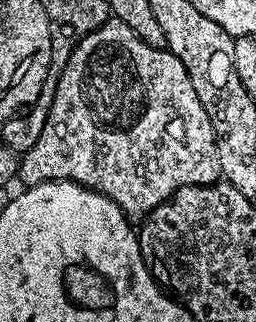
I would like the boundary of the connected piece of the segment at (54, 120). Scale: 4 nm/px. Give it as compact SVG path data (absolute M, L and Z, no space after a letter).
M110 17L109 21L99 28L95 28L95 32L80 35L76 42L77 47L70 52L69 59L66 60L65 67L62 68L61 75L57 78L57 87L52 87L53 99L51 108L47 112L47 120L43 124L43 132L39 132L39 140L35 140L35 148L28 150L20 159L19 178L20 181L25 181L26 187L38 186L44 182L74 182L110 198L126 218L141 220L152 210L159 208L159 204L172 198L173 193L179 188L210 186L212 182L218 181L221 169L217 159L217 136L213 132L209 113L205 110L201 98L195 96L195 88L191 88L187 68L183 68L181 61L168 48L152 46L139 40L139 36L135 36L135 32L131 32L131 28L127 28L127 24L123 24L115 17Z

